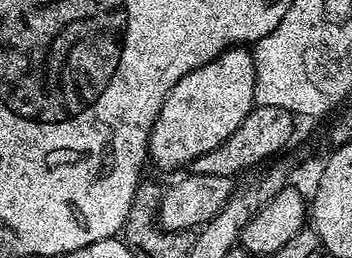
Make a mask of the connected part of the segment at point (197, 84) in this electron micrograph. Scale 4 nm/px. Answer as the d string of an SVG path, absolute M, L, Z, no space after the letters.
M244 47L226 49L210 63L190 71L166 95L148 137L151 164L160 169L180 169L191 166L198 155L214 151L246 119L256 105L254 99L254 59Z

